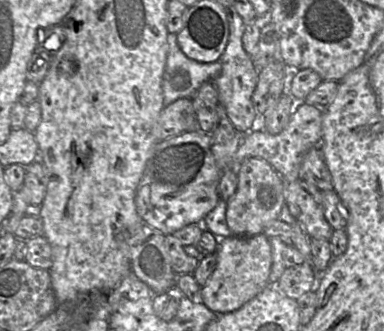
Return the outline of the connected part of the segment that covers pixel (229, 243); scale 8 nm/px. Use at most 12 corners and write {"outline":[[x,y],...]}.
{"outline":[[216,236],[216,268],[201,289],[217,314],[270,283],[269,237]]}

